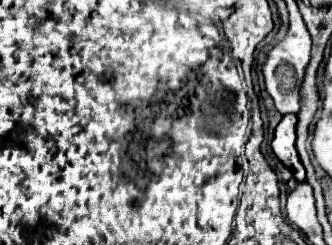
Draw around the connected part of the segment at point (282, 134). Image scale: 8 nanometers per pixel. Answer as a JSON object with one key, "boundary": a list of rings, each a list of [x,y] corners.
{"boundary":[[[285,114],[275,128],[275,138],[271,142],[271,148],[273,148],[275,156],[293,172],[295,180],[303,182],[305,168],[303,168],[303,164],[297,156],[297,150],[295,150],[295,124],[297,124],[297,116]]]}

